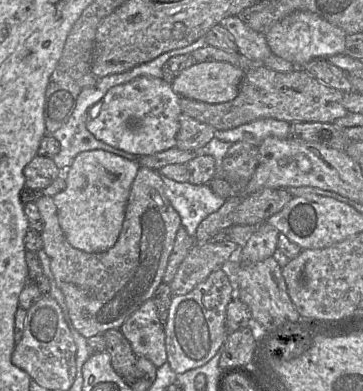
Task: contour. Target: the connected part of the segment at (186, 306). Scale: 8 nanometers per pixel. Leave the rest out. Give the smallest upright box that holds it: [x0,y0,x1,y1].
[164,268,235,375]

